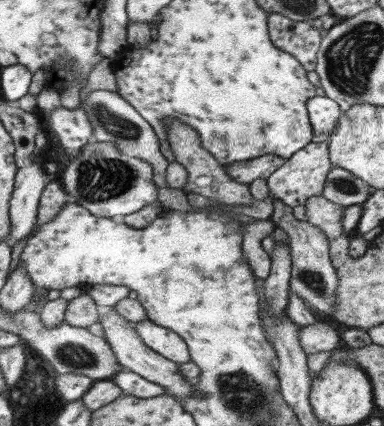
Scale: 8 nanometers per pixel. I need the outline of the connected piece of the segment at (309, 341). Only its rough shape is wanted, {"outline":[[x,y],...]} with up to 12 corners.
{"outline":[[327,322],[302,327],[308,354],[339,349],[338,328]]}

